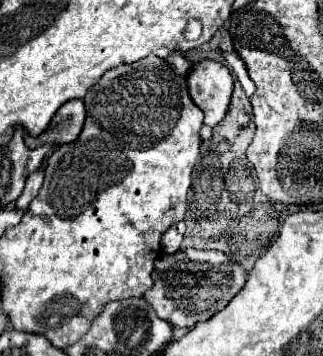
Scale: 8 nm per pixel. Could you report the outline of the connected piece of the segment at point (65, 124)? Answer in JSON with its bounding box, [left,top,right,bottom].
[25,99,85,149]

